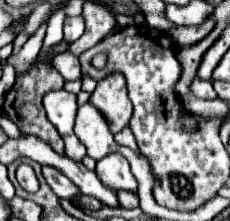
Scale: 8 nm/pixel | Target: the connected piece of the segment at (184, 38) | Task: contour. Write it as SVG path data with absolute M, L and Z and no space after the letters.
M208 18L200 28L172 28L170 36L172 36L172 40L176 40L176 44L182 44L188 48L188 46L198 44L212 30L214 30L214 18Z

